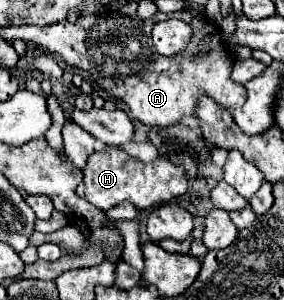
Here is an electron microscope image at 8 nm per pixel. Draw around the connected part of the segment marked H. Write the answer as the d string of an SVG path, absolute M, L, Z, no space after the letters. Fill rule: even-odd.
M106 145L102 151L94 151L88 157L88 163L82 169L82 173L84 173L86 201L90 201L100 211L108 211L120 205L122 201L132 201L142 211L168 203L176 197L182 197L188 191L184 171L176 167L168 157L160 155L152 163L142 163L140 159L134 159L122 147L116 145Z

